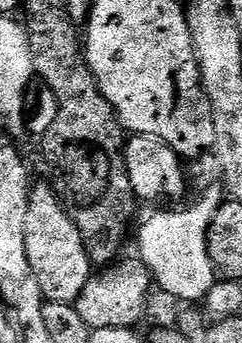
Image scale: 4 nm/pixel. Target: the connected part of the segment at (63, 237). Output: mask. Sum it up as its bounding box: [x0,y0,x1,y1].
[24,182,93,304]

